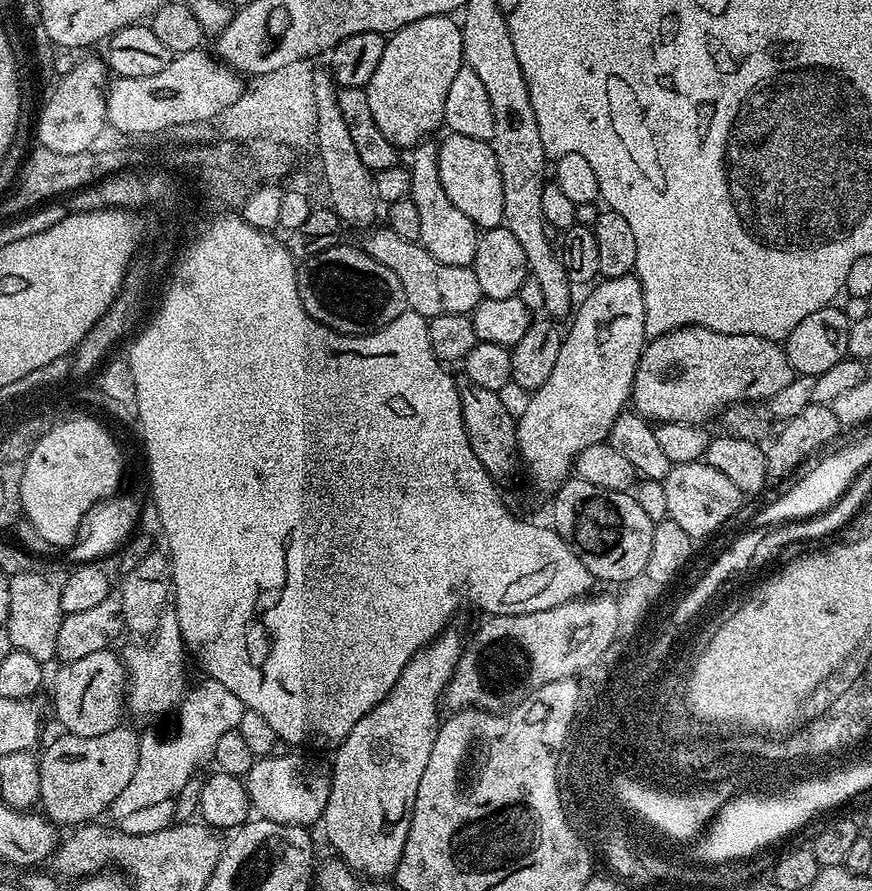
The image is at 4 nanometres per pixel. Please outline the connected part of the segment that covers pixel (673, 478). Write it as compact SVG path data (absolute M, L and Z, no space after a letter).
M706 462L695 464L674 464L667 469L669 472L662 476L666 490L666 510L668 519L678 522L686 534L694 538L708 536L716 532L740 508L742 493L726 474L718 474L714 466Z

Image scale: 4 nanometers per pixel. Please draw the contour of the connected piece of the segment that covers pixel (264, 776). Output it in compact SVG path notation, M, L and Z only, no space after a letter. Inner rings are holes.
M273 754L259 757L247 767L244 781L253 811L261 819L282 822L283 825L311 827L323 817L326 802L332 793L332 775L329 765L314 758L296 754Z

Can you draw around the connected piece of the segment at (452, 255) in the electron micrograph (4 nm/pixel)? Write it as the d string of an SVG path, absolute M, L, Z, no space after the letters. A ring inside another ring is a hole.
M425 142L417 144L411 149L412 164L407 165L410 174L410 194L408 199L414 202L414 207L418 209L422 234L418 243L424 247L438 262L446 262L446 266L462 266L463 268L471 265L476 247L480 241L478 229L450 198L446 198L446 190L442 190L442 178L438 178L438 147L435 143Z

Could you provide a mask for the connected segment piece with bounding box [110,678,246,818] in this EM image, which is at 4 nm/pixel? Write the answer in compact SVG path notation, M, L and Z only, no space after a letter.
M204 678L201 681L201 684L193 683L185 691L178 705L180 717L176 720L176 736L169 740L163 740L152 732L140 736L138 766L134 766L134 778L130 778L130 786L126 786L126 790L114 798L110 809L113 817L122 817L166 799L175 801L182 786L199 773L199 768L207 760L209 763L215 757L218 738L222 738L227 731L239 729L246 709L238 694L234 694L234 690L226 690L226 686L217 680Z

